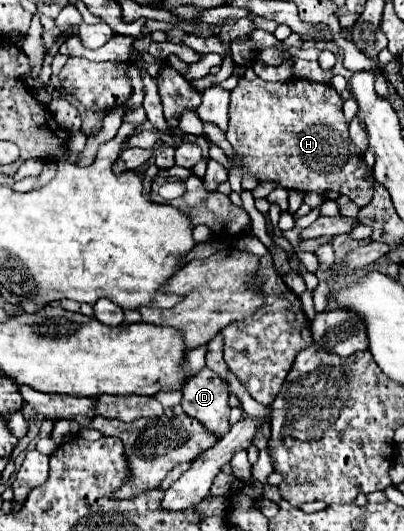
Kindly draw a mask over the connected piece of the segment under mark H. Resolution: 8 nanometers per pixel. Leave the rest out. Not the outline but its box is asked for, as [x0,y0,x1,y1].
[226,79,374,207]

